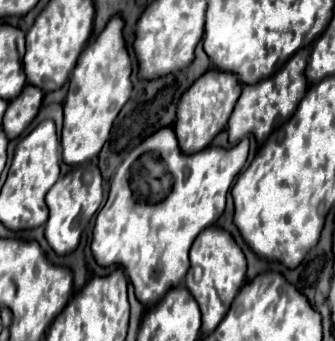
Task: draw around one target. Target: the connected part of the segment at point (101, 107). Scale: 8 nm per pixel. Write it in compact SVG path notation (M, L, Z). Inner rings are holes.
M114 16L104 28L104 32L86 46L72 72L68 96L64 102L62 128L62 160L68 166L78 166L98 156L98 152L110 136L114 118L132 94L132 64L124 46L122 26L124 22L120 20L120 16Z

